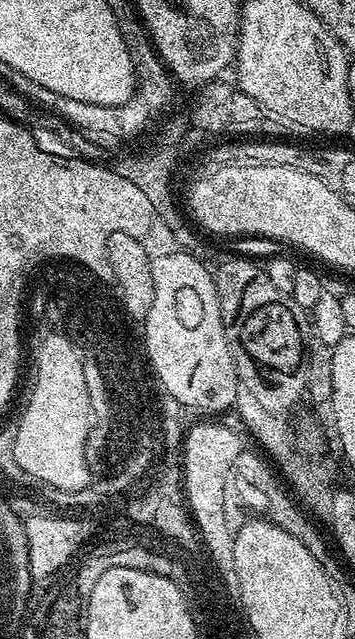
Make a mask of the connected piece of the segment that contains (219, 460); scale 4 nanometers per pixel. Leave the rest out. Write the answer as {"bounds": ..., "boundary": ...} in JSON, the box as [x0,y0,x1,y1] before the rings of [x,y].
{"bounds":[182,422,246,583],"boundary":[[[204,422],[202,424],[196,424],[191,429],[187,429],[183,439],[182,447],[182,469],[183,469],[183,489],[184,498],[189,508],[190,513],[196,517],[196,520],[200,520],[200,528],[204,528],[204,536],[208,536],[208,548],[212,548],[212,556],[216,556],[216,566],[220,566],[220,572],[224,572],[224,576],[228,576],[229,583],[233,583],[237,580],[237,576],[232,576],[232,570],[234,566],[233,550],[228,550],[228,544],[226,548],[222,548],[222,534],[224,534],[224,525],[222,519],[222,476],[224,476],[224,470],[226,470],[226,462],[230,462],[230,458],[236,454],[239,450],[246,448],[246,442],[236,438],[237,429],[233,427],[226,427],[220,424],[210,424]]]}

